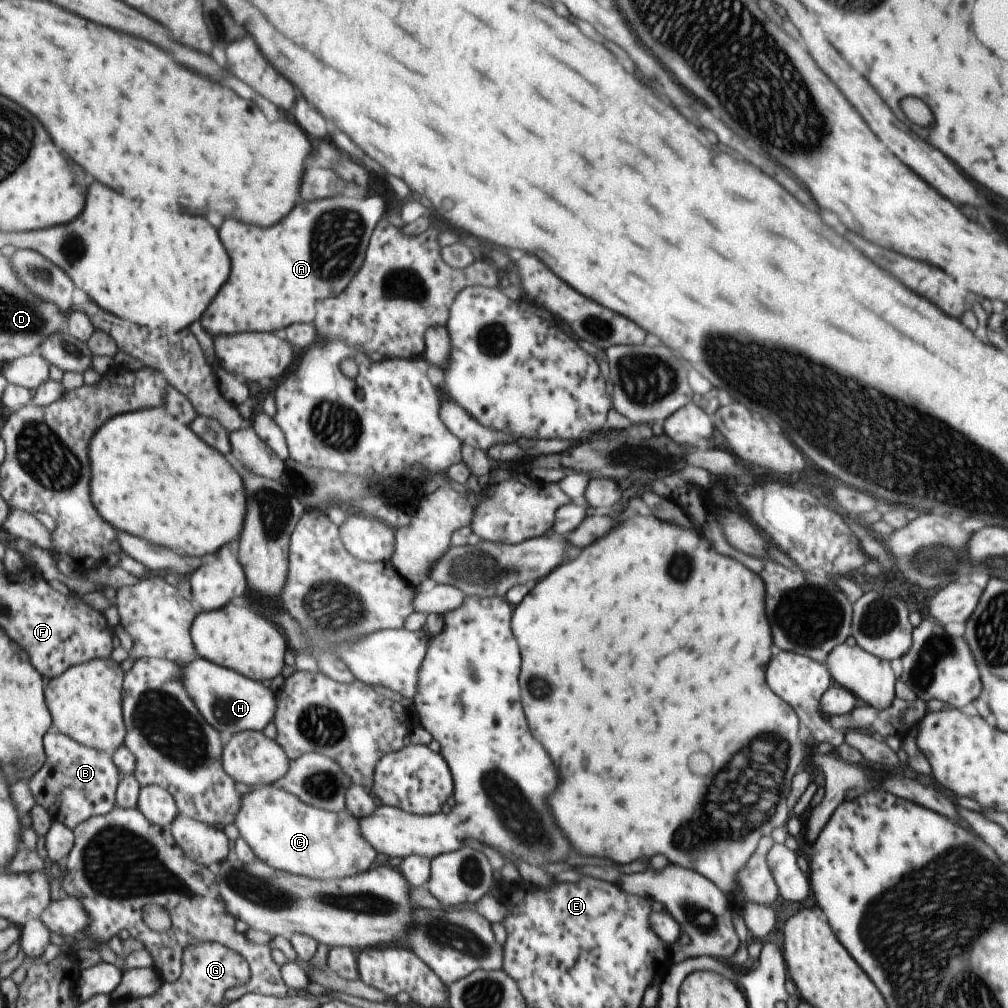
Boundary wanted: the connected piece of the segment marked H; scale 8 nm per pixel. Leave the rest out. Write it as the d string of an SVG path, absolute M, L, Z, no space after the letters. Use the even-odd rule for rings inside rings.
M199 655L190 662L181 663L181 666L183 666L181 678L189 696L195 700L203 718L207 718L207 722L211 726L216 726L221 732L223 742L229 742L239 732L265 730L265 726L269 726L275 720L277 716L276 691L273 692L271 688L268 688L266 682L247 678L235 670Z

